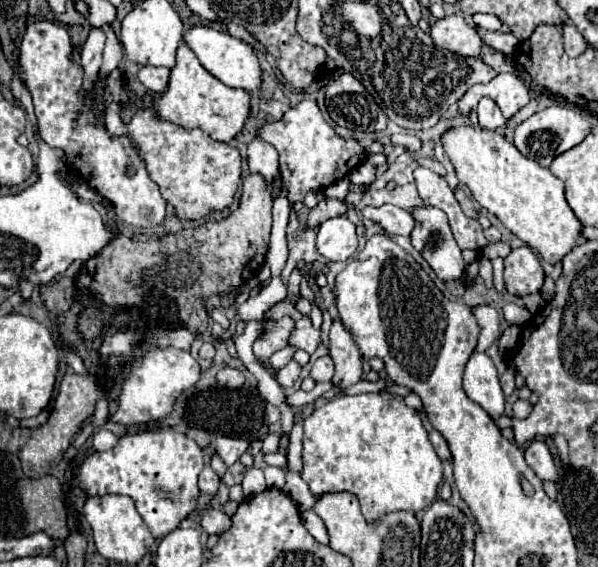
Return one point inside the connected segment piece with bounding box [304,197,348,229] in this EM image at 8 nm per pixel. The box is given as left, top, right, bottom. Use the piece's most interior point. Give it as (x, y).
(327, 208)

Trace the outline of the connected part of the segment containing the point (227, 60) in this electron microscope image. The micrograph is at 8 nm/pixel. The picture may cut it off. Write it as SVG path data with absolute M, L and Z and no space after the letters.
M194 27L194 29L190 29L184 35L184 43L196 53L200 63L216 79L220 79L224 85L244 89L248 93L256 91L260 87L260 83L262 83L262 67L260 67L260 61L258 61L254 49L248 43L228 35L226 31L216 31L216 29L210 29L210 27Z

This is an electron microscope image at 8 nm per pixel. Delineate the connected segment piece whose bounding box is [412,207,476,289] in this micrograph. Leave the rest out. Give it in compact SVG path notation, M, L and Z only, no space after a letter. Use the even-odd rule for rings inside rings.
M422 207L422 209L416 209L412 215L418 221L418 225L412 231L412 245L414 245L416 251L422 253L422 257L428 261L428 265L432 267L436 277L444 283L458 281L458 283L462 283L464 289L472 289L476 285L476 281L468 277L466 263L462 259L462 251L460 251L460 247L456 245L456 241L452 237L446 213L440 211L440 209L434 209L434 207Z

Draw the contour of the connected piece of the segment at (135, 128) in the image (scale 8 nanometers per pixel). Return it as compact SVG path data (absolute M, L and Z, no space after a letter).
M156 93L132 97L130 103L136 105L136 113L128 123L124 123L120 117L128 105L110 103L106 107L104 121L108 133L112 137L126 135L130 139L146 163L146 173L160 187L162 197L174 207L174 213L180 221L198 221L214 211L224 213L232 205L240 183L242 157L238 149L210 139L210 135L206 135L202 129L184 129L162 119L156 111L156 99Z

